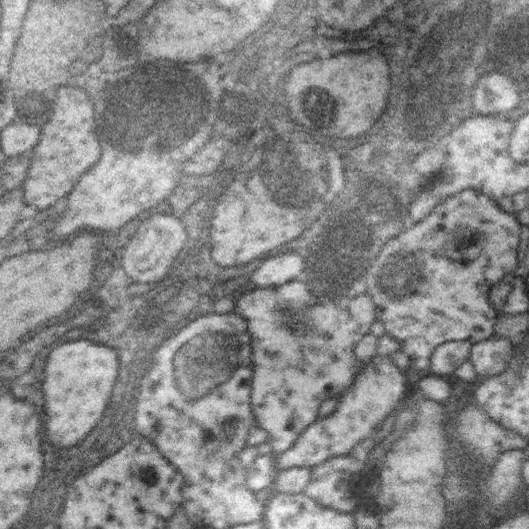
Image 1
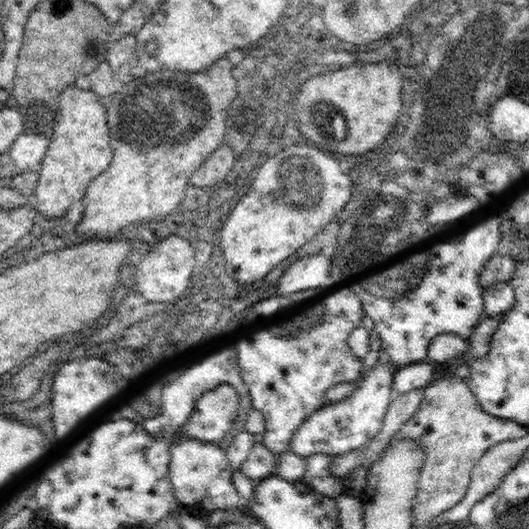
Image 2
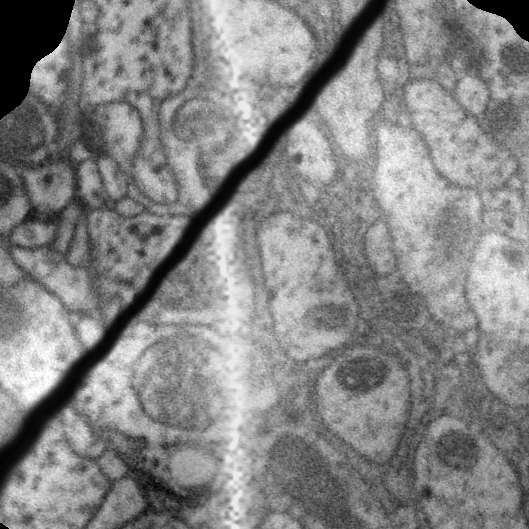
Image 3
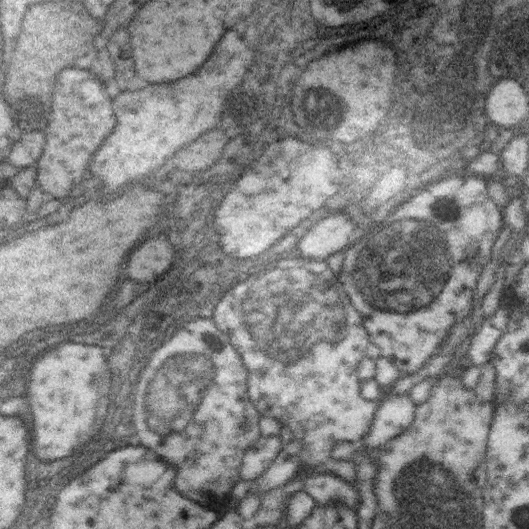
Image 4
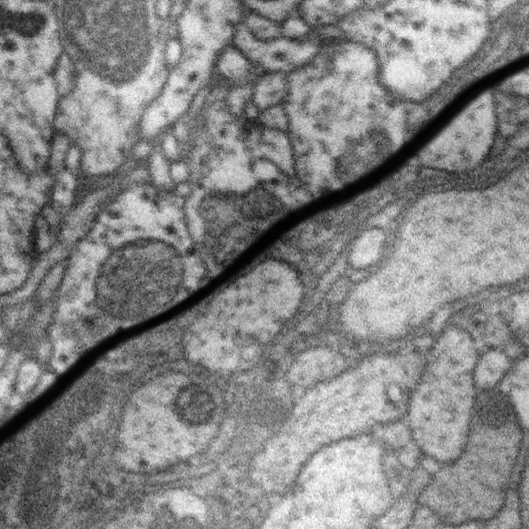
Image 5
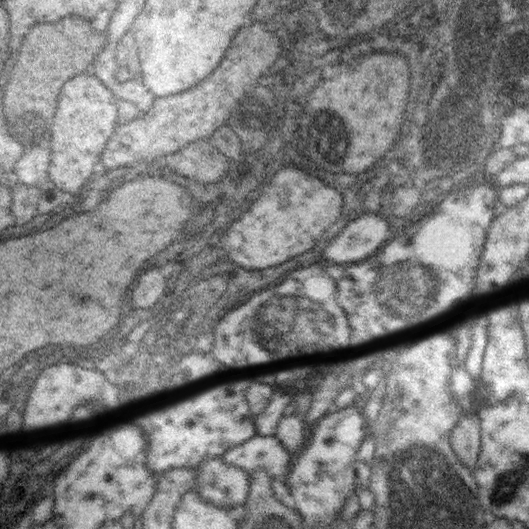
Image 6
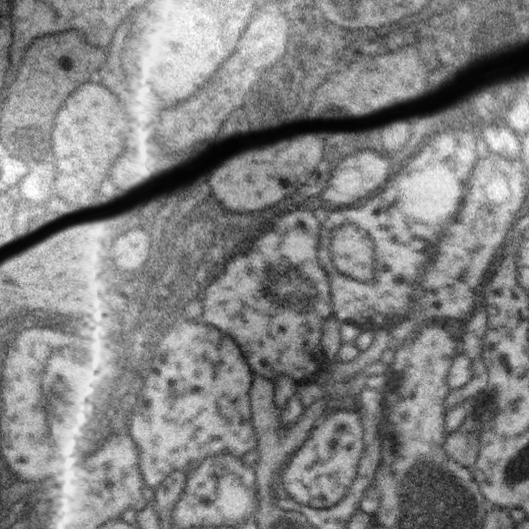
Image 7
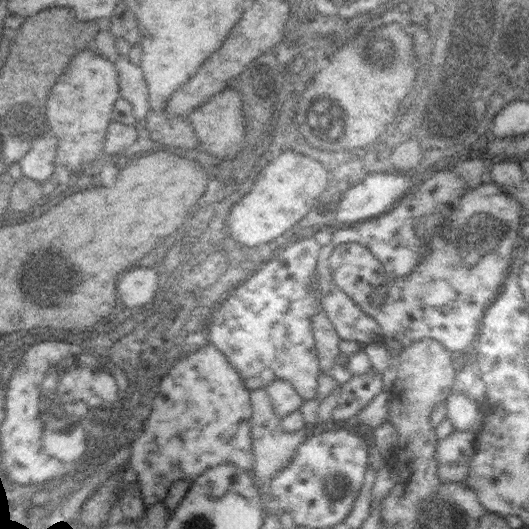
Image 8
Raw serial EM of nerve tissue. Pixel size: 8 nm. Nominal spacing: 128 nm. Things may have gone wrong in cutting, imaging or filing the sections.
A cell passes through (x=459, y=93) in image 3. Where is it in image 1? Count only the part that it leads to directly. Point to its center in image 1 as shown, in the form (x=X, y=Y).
(x=20, y=138)

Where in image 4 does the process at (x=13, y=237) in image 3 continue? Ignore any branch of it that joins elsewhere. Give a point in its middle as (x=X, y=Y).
(x=325, y=488)

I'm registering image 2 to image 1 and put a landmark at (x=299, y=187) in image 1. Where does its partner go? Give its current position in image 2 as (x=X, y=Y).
(x=307, y=199)

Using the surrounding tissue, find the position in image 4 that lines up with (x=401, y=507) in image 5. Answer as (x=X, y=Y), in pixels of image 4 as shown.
(x=119, y=16)

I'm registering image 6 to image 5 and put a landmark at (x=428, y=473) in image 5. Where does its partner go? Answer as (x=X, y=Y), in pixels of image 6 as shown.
(x=97, y=65)

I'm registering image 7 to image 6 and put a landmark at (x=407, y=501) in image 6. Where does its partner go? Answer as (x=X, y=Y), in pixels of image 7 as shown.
(x=410, y=501)

